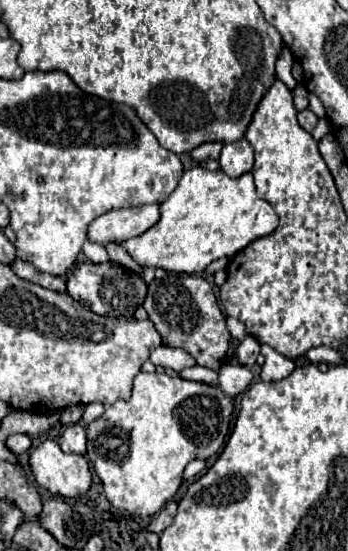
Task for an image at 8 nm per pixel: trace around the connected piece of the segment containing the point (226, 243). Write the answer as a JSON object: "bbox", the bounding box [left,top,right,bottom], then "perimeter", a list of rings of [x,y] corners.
{"bbox":[123,165,279,275],"perimeter":[[[197,165],[185,171],[177,189],[161,205],[159,223],[143,235],[123,241],[123,247],[143,267],[161,267],[165,271],[193,275],[203,273],[211,261],[233,257],[247,243],[271,235],[277,225],[279,215],[275,215],[271,203],[257,197],[251,173],[231,179],[221,169],[209,171]]]}

